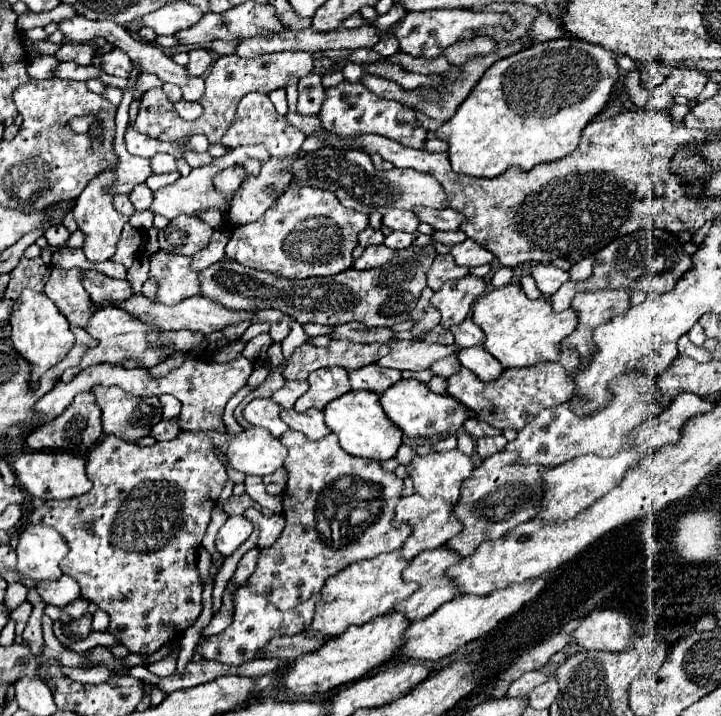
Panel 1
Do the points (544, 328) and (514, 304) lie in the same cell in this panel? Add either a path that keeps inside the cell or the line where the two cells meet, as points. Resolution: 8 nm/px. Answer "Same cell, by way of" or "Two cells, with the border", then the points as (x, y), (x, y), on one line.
Same cell, by way of (534, 308)

